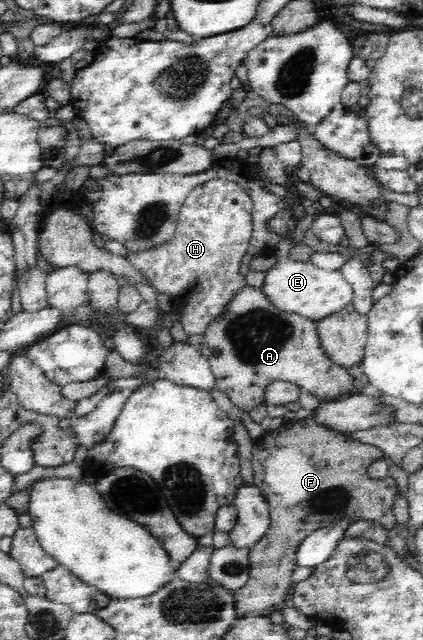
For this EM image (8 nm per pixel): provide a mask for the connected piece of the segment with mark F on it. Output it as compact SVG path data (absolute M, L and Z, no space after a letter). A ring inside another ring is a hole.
M306 417L304 420L300 421L284 421L282 425L274 430L273 432L264 433L260 439L253 442L252 450L252 470L254 473L254 481L258 486L264 486L267 490L267 501L269 502L269 513L270 513L270 524L268 530L265 532L264 536L260 537L260 540L254 544L252 552L250 555L250 579L248 582L238 590L234 591L235 595L235 609L237 612L237 618L243 619L246 615L258 615L269 617L273 612L278 612L278 610L283 610L285 608L284 601L290 596L292 589L292 571L298 566L298 551L303 540L312 534L315 530L324 528L332 522L338 522L342 518L350 516L352 520L376 520L383 524L386 528L393 530L395 527L395 517L393 514L393 505L395 502L395 497L397 496L398 487L396 480L391 477L384 479L372 479L367 475L367 466L376 460L383 459L383 452L380 451L376 446L367 443L360 443L356 441L356 438L352 436L352 433L337 432L328 428L320 427L315 420L311 417Z

